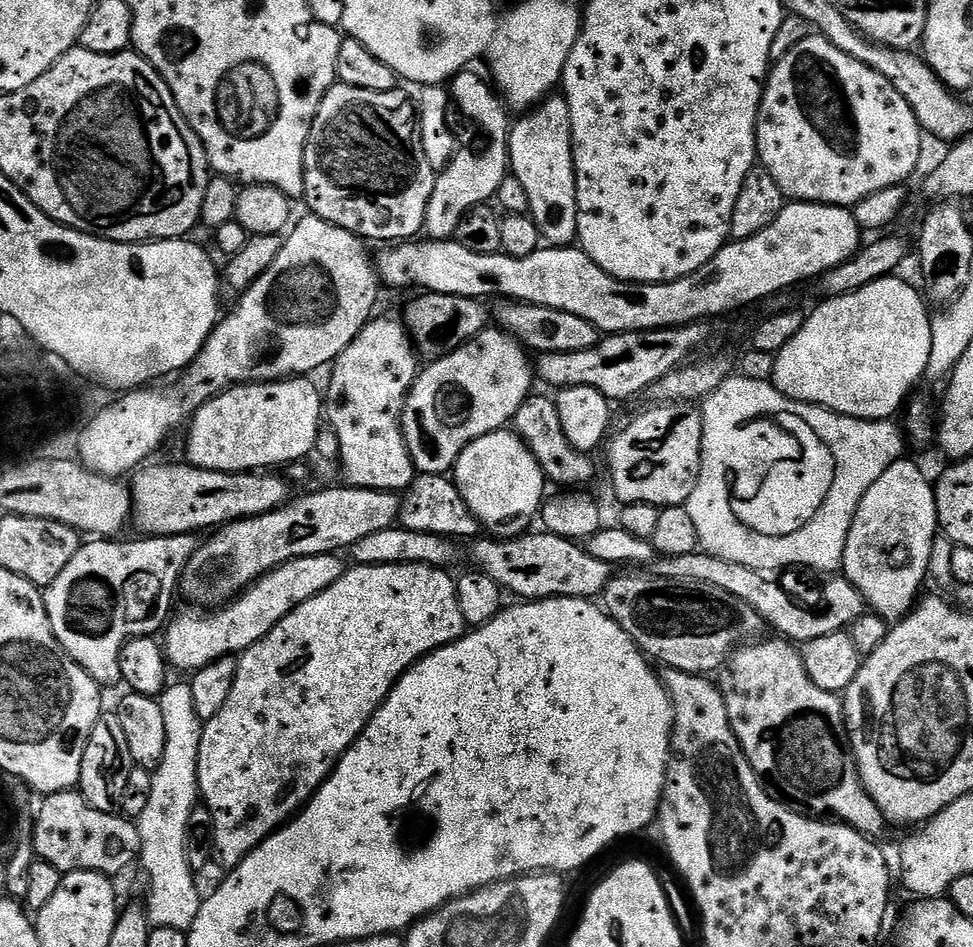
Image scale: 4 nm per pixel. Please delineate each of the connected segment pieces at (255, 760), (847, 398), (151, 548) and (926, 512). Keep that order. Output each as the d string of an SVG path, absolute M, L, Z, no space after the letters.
M361 564L359 566L349 567L347 571L345 571L344 576L338 578L338 582L334 582L334 586L330 586L326 590L319 592L314 598L302 602L302 606L298 606L290 614L286 614L286 618L282 618L282 622L278 622L278 626L274 626L274 630L270 630L270 634L266 634L257 644L250 646L245 652L239 653L236 662L236 677L234 678L234 686L230 689L230 698L226 698L226 706L222 706L222 710L218 710L218 714L214 714L214 718L210 718L203 725L204 733L200 739L200 749L198 750L198 782L200 783L200 796L202 797L203 807L208 808L212 815L212 827L210 831L212 834L214 852L218 860L221 860L221 862L225 864L225 869L231 870L235 868L236 865L242 863L269 834L275 832L281 824L291 820L292 817L307 804L309 798L324 785L324 781L327 780L330 773L336 769L337 762L344 757L346 750L360 737L362 730L370 722L372 715L380 709L386 697L392 693L392 687L400 681L400 675L402 675L403 672L407 672L408 669L411 668L413 664L418 663L423 656L429 656L435 648L452 644L456 640L459 640L461 636L465 635L466 625L462 618L462 610L458 610L456 580L453 579L453 577L448 577L448 575L449 573L445 571L445 569L431 568L428 564L387 564L386 566L366 566L365 564Z
M889 274L881 278L881 280L875 280L866 286L862 286L856 292L851 292L845 296L821 299L819 301L820 305L812 313L809 311L805 315L802 330L798 330L798 334L794 334L794 338L790 338L790 342L786 342L786 346L782 346L782 350L775 353L776 361L772 371L771 384L781 394L790 397L792 400L797 400L803 404L814 404L818 408L829 408L831 412L837 412L840 416L853 416L859 420L892 420L895 417L895 412L900 407L900 411L905 407L906 401L909 399L907 396L911 394L912 387L925 379L927 363L931 354L931 326L933 319L930 313L928 314L929 305L926 303L925 297L917 289L916 293L906 281L895 280L896 278L895 275Z
M192 534L140 539L144 540L132 540L129 544L116 544L120 542L112 538L96 538L91 541L93 544L85 543L74 558L70 558L66 570L62 570L43 593L46 614L58 642L66 654L70 654L70 658L74 658L74 662L78 662L78 666L101 686L121 683L120 655L129 640L139 636L155 637L167 625L174 612L172 595L177 595L180 573L198 547L197 537Z
M901 458L892 463L866 490L858 510L854 514L854 522L850 526L850 534L846 538L844 551L845 576L854 587L860 591L859 599L865 600L867 607L889 622L899 622L912 611L921 595L920 587L924 579L929 579L930 550L932 543L938 539L938 525L936 522L936 489L933 481L924 477L924 472L916 464L911 464L908 458Z

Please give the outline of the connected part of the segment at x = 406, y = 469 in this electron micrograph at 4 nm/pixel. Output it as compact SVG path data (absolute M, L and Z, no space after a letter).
M373 318L334 361L332 396L337 404L330 427L338 434L338 464L344 467L344 476L348 479L345 481L351 487L395 493L412 487L418 473L404 441L400 415L418 375L416 360L418 353L403 319Z

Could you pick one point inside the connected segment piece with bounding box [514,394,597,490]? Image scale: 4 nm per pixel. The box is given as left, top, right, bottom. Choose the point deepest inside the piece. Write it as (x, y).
(537, 424)

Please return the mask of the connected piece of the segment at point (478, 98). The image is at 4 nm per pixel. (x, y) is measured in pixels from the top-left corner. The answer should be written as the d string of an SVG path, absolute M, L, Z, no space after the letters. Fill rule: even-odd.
M465 70L453 76L450 81L450 96L460 107L460 112L476 127L476 137L472 140L468 152L472 155L472 164L468 164L468 152L464 146L457 147L454 158L448 167L438 173L434 194L430 194L430 206L426 210L424 232L433 241L455 237L460 219L469 208L489 203L495 197L498 186L510 175L508 162L508 134L510 131L509 109L503 99L494 91L493 85L484 80L476 70Z

